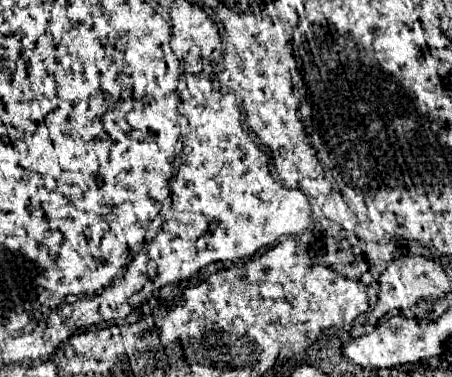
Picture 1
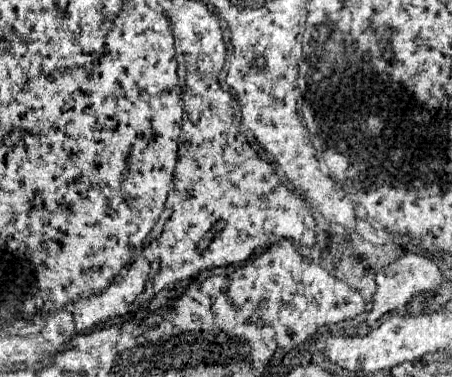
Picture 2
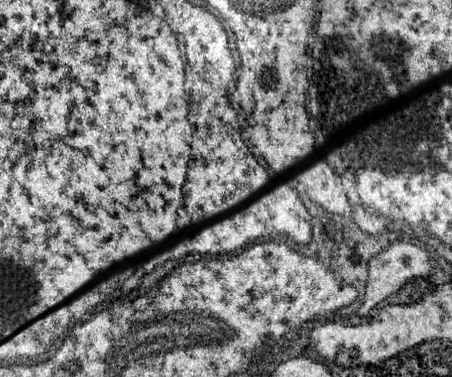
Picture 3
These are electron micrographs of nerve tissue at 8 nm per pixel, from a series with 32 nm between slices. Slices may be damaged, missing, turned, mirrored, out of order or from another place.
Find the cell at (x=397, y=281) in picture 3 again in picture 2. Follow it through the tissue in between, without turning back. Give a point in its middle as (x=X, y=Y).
(x=396, y=286)

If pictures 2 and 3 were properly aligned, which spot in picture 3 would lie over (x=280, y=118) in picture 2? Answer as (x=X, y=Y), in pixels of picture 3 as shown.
(x=291, y=140)

